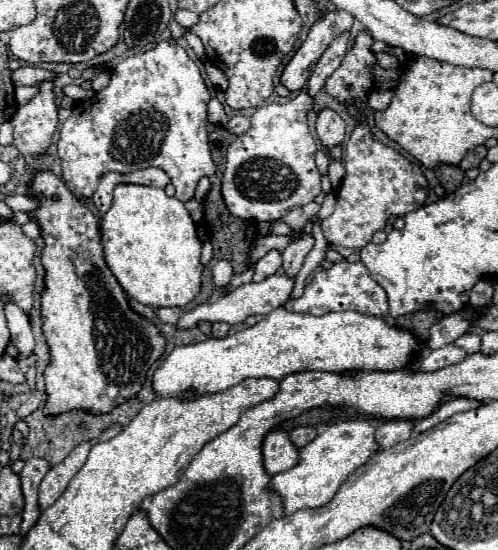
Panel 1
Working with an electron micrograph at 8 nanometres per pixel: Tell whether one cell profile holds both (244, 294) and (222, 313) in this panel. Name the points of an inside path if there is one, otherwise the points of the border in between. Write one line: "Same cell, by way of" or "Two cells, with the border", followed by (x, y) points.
Same cell, by way of (231, 300)

